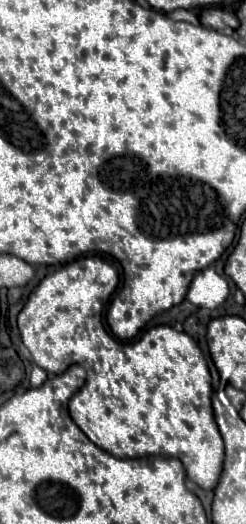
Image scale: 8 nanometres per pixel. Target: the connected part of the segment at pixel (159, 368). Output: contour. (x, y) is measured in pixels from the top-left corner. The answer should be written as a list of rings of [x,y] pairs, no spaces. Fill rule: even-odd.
[[[82,256],[82,258],[76,258],[68,264],[64,264],[60,270],[48,274],[40,284],[38,288],[30,294],[28,302],[24,304],[24,308],[20,310],[18,314],[18,330],[20,330],[20,336],[22,336],[22,342],[24,346],[28,348],[30,356],[32,356],[32,362],[40,368],[44,368],[48,374],[62,374],[68,366],[72,364],[80,364],[86,368],[88,372],[88,378],[86,378],[86,384],[72,396],[70,400],[70,406],[68,406],[68,412],[72,416],[72,420],[80,426],[80,430],[102,450],[106,450],[108,454],[116,456],[116,458],[138,458],[138,456],[148,456],[148,454],[158,454],[158,456],[172,456],[172,458],[178,458],[184,468],[186,468],[186,476],[198,484],[200,488],[204,490],[214,490],[214,486],[218,484],[218,478],[220,478],[220,472],[222,472],[222,460],[224,460],[224,444],[222,444],[222,436],[218,432],[218,426],[214,422],[214,414],[212,414],[212,404],[210,404],[210,396],[212,396],[212,386],[210,386],[210,372],[208,372],[208,366],[206,366],[206,360],[198,348],[198,344],[186,336],[186,332],[178,332],[174,330],[172,326],[166,326],[166,324],[160,324],[160,326],[154,326],[150,328],[142,338],[138,340],[130,340],[130,342],[122,342],[118,338],[112,338],[106,328],[102,326],[102,308],[106,304],[106,300],[110,298],[110,294],[116,290],[118,286],[118,270],[108,264],[106,260],[102,260],[100,256]]]

